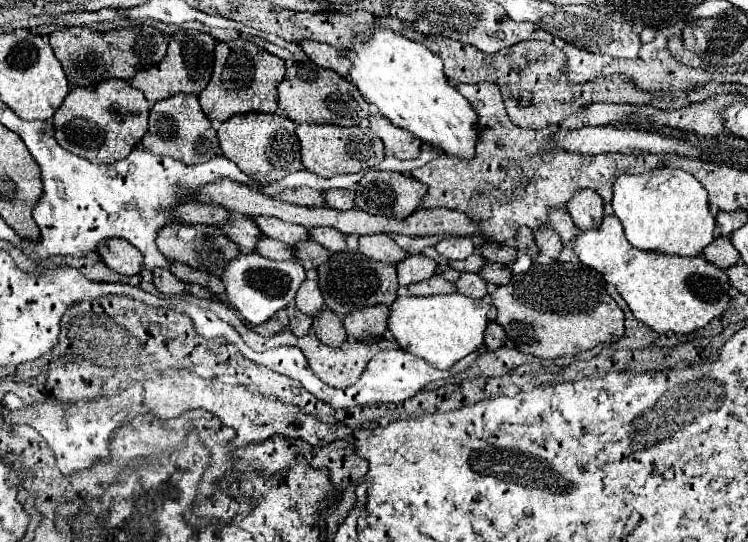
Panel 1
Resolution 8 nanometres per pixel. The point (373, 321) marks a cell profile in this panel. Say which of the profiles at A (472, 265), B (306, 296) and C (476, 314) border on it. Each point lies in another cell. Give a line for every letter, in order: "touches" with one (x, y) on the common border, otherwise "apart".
A: apart
B: apart
C: touches (388, 317)

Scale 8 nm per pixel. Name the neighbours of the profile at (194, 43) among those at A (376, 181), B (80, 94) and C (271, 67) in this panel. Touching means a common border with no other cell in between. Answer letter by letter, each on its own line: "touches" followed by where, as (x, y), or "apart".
A: apart
B: touches (140, 91)
C: touches (212, 69)

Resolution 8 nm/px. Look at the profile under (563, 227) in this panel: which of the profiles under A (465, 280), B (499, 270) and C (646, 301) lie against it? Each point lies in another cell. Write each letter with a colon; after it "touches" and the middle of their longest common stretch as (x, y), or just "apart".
A: apart
B: apart
C: touches (575, 237)

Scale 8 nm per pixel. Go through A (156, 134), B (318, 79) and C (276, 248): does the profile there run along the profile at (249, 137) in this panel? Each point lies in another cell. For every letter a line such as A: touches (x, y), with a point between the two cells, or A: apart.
A: touches (219, 143)
B: touches (288, 117)
C: apart

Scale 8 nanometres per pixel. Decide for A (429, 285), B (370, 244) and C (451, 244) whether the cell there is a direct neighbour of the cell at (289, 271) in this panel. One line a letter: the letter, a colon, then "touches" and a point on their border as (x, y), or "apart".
A: apart
B: apart
C: apart

